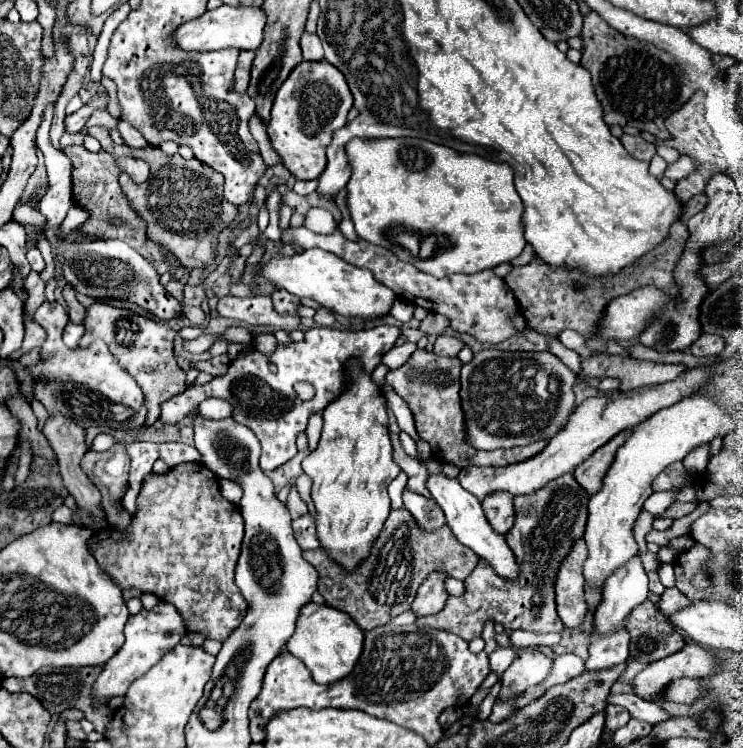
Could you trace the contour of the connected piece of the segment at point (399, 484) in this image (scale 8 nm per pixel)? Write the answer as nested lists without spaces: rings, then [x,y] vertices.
[[[401,471],[399,477],[389,485],[389,497],[391,497],[391,507],[393,509],[401,509],[403,501],[401,501],[401,493],[407,487],[407,475]]]

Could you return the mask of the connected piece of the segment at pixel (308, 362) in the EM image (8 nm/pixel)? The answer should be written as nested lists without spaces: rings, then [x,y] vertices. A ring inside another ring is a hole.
[[[375,325],[363,331],[337,331],[337,329],[313,327],[305,333],[305,341],[291,343],[289,347],[277,345],[277,351],[269,359],[259,351],[241,357],[231,363],[227,375],[215,377],[207,385],[193,385],[185,393],[163,403],[161,421],[175,425],[187,413],[193,413],[203,399],[207,397],[225,399],[235,409],[233,419],[249,427],[257,435],[263,449],[261,469],[273,471],[279,465],[287,463],[297,453],[295,439],[299,433],[305,431],[307,419],[313,413],[321,413],[333,399],[337,399],[337,395],[341,395],[347,389],[349,361],[355,357],[361,363],[363,371],[371,373],[381,363],[383,353],[387,353],[397,343],[399,337],[401,337],[401,327],[387,327],[387,325]],[[269,361],[277,365],[275,375],[267,369]],[[299,381],[307,381],[315,387],[315,397],[311,401],[297,399],[293,385]]]

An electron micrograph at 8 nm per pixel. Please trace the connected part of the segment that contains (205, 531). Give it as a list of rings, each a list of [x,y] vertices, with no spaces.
[[[183,463],[165,475],[149,475],[137,497],[137,513],[133,515],[129,529],[125,533],[111,527],[97,531],[91,539],[91,551],[97,563],[121,589],[137,587],[145,593],[153,593],[161,601],[173,603],[173,607],[185,615],[185,627],[189,627],[189,631],[201,633],[205,639],[225,641],[241,625],[247,611],[247,603],[233,579],[241,539],[241,511],[237,505],[223,499],[217,477],[203,463]]]

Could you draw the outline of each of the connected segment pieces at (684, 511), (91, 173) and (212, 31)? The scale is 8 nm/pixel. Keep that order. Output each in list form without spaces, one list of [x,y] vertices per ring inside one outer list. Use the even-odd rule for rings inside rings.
[[[691,501],[691,503],[671,503],[671,507],[663,515],[671,517],[671,519],[679,519],[679,517],[689,515],[695,507],[697,507],[697,501]]]
[[[67,147],[63,151],[73,161],[73,173],[71,173],[73,199],[75,199],[77,205],[91,211],[91,219],[83,225],[85,231],[87,231],[87,237],[91,237],[91,239],[121,239],[121,241],[129,243],[133,249],[139,249],[147,241],[145,223],[141,223],[137,213],[129,207],[125,195],[121,193],[117,177],[119,177],[121,171],[126,171],[135,183],[141,184],[150,177],[149,165],[143,160],[131,156],[113,157],[105,151],[89,153],[85,147]],[[109,217],[121,217],[123,225],[121,227],[109,225],[107,223]]]
[[[221,5],[219,9],[207,11],[201,17],[181,25],[173,35],[173,41],[185,51],[217,51],[225,47],[257,49],[263,41],[263,29],[265,29],[265,11],[261,11],[261,7]]]

